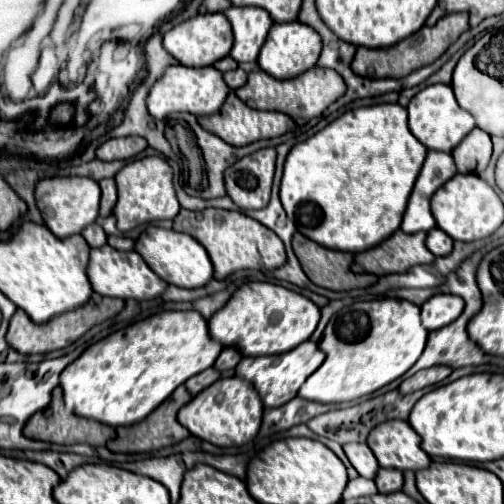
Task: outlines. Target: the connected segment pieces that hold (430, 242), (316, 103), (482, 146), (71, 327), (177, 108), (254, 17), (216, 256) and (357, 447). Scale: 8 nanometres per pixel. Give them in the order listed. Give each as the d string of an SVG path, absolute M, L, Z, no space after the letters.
M432 228L432 230L428 232L426 246L428 246L428 250L430 250L434 256L446 256L448 252L452 252L454 240L452 240L448 234L444 234L440 228Z
M314 66L306 72L302 72L296 78L290 80L278 80L266 74L264 70L254 70L248 74L248 82L236 90L236 96L244 100L244 104L256 108L256 110L276 110L292 116L296 124L306 124L308 120L320 116L332 102L336 102L346 92L346 84L342 76L334 70L326 70L320 66Z
M474 128L454 150L452 156L456 160L460 174L480 174L486 170L490 156L492 156L492 142L490 136Z
M92 294L92 298L82 308L76 308L76 310L66 312L66 314L60 314L60 316L52 318L46 324L34 324L22 310L16 310L16 314L10 320L6 342L14 350L18 350L20 354L26 354L26 356L48 354L48 352L54 352L54 350L70 346L72 342L76 342L78 338L82 338L92 326L96 326L96 324L100 324L100 322L104 322L108 318L114 318L118 312L122 312L122 308L124 308L124 300L104 298L100 294Z
M176 64L166 68L164 76L156 80L156 84L150 88L146 106L148 106L148 112L158 120L164 120L172 112L190 112L194 116L204 116L204 114L218 112L228 92L230 88L222 80L222 72L218 72L214 66L188 68L188 66Z
M232 6L222 14L228 18L234 32L234 46L230 56L236 62L254 62L272 26L270 14L256 6Z
M206 208L200 212L180 210L178 216L174 218L174 230L190 234L206 248L206 252L214 264L216 280L224 280L228 274L232 274L236 270L246 270L246 268L264 270L264 272L276 270L286 260L282 240L270 228L264 228L260 222L252 220L250 216L246 216L242 212L216 210L216 208Z
M356 442L344 444L344 452L360 476L376 478L376 472L380 470L380 466L376 464L376 458L372 456L372 450L368 448L368 444L356 444Z

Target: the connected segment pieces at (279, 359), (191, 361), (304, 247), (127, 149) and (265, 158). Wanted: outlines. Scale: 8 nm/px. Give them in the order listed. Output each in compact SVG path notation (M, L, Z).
M306 340L286 354L242 358L240 364L236 366L236 376L242 380L248 380L256 388L256 392L260 394L266 408L278 408L278 406L290 402L298 394L300 386L306 382L306 378L312 372L316 372L320 368L324 358L326 358L324 352L312 340Z
M162 312L150 316L92 344L60 374L66 408L76 416L100 420L102 424L108 424L112 428L136 424L144 420L144 416L154 412L188 378L210 368L220 352L222 344L210 338L208 322L198 312Z
M296 234L292 240L292 248L296 258L300 260L306 276L320 288L328 290L352 290L352 288L366 288L362 284L364 274L354 274L354 254L350 252L336 252L324 248L302 234Z
M126 136L126 138L110 138L108 142L104 142L98 150L96 156L104 162L110 160L128 160L134 158L136 154L140 154L146 148L146 140L140 136Z
M262 148L240 158L224 172L226 192L242 210L260 210L270 200L276 150Z

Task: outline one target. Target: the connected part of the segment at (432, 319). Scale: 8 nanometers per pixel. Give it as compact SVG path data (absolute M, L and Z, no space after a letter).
M436 294L422 304L422 324L424 328L438 330L454 322L464 310L464 300L452 294Z

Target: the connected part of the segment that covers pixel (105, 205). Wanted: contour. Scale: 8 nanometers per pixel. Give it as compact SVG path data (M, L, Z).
M112 178L98 182L102 188L102 202L100 202L100 216L110 216L116 204L116 184Z

